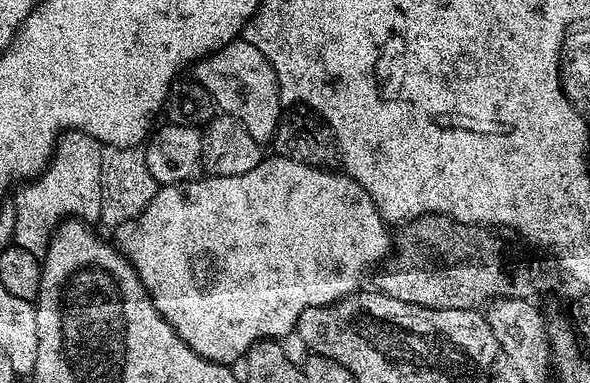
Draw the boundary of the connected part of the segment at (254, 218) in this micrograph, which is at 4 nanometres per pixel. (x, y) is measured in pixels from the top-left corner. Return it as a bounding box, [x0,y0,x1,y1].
[116,154,392,365]

